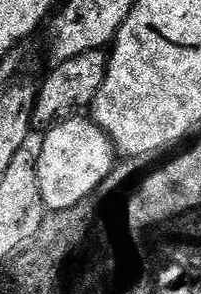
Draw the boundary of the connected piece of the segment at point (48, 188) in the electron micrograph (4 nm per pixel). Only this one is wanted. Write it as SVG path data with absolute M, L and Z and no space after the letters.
M80 115L50 126L43 137L43 146L37 149L37 183L41 183L41 199L44 210L56 213L81 203L81 199L91 197L101 183L113 171L117 164L117 150L108 139L107 133L100 125L96 125L90 116Z

